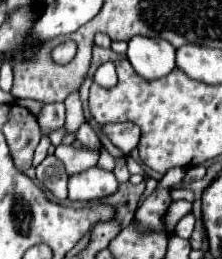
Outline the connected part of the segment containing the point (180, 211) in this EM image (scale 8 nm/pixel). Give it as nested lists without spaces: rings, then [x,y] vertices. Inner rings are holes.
[[[185,199],[173,201],[173,203],[171,203],[171,207],[169,207],[169,211],[167,211],[167,215],[165,215],[167,231],[169,231],[169,233],[173,233],[175,223],[177,223],[177,221],[179,221],[183,215],[187,215],[189,211],[191,211],[191,203],[189,203],[189,201],[185,201]]]

